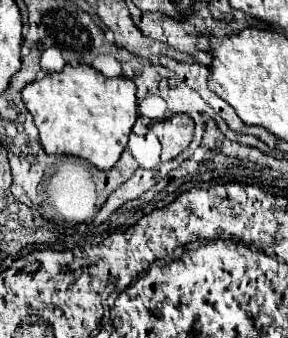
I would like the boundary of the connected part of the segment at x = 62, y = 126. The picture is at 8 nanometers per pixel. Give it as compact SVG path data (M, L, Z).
M67 64L63 72L45 74L41 80L35 80L21 90L23 102L39 128L45 152L79 156L99 170L113 168L127 146L131 128L137 120L135 92L135 84L129 78L107 78L87 64Z

